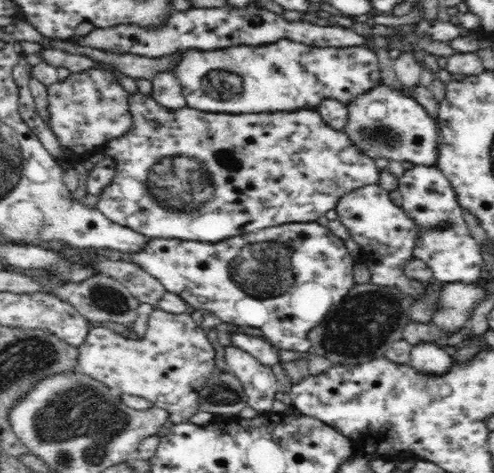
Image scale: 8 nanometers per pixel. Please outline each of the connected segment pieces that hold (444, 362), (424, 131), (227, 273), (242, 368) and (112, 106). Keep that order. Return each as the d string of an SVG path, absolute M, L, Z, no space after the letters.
M420 342L411 346L410 367L422 374L442 376L453 366L453 359L432 342Z
M380 83L372 90L356 96L356 100L348 103L346 109L348 124L344 126L343 132L352 140L352 145L372 161L385 158L422 167L436 166L439 156L439 127L414 98Z
M315 222L264 228L216 244L153 238L142 250L130 253L130 260L157 278L168 292L183 298L191 311L207 311L221 322L258 328L272 346L296 352L310 349L307 333L319 326L332 305L342 300L356 284L352 274L356 259L348 254L344 240Z
M234 345L225 347L227 370L236 375L248 395L248 406L259 412L271 411L278 382L272 369Z
M100 65L82 72L70 73L66 80L54 82L47 86L48 113L50 128L58 137L64 160L74 164L77 160L88 160L89 155L103 153L104 144L124 136L124 132L133 128L132 114L129 108L129 93L120 85L113 65Z

